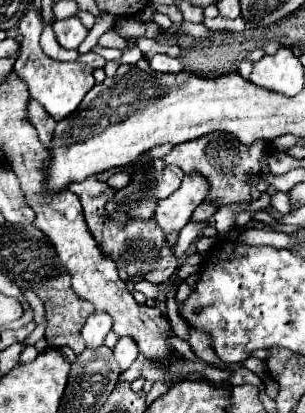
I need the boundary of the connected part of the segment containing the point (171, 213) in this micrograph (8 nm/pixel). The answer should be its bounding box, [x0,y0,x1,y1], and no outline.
[154,176,208,236]

